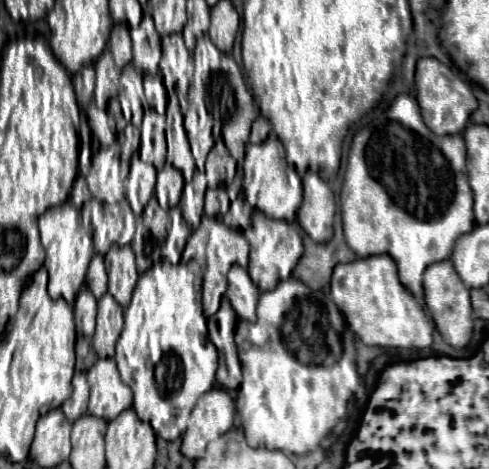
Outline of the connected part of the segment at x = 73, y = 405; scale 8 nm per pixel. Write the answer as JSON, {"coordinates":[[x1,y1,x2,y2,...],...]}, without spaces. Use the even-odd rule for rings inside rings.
{"coordinates":[[76,371,74,379,72,379,72,395,62,403,62,411,68,417,68,421,76,421,78,417,82,417,86,413,86,405,88,405,86,375]]}

